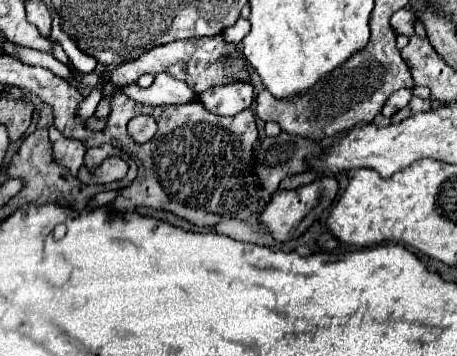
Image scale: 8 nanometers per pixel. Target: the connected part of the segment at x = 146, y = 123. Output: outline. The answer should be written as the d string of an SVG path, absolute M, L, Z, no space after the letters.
M139 115L128 123L127 130L135 142L142 144L154 137L157 125L152 117Z

